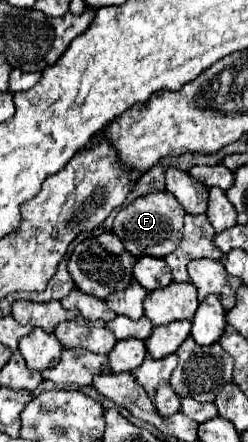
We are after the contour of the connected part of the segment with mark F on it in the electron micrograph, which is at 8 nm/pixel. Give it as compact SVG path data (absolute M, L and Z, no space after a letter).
M152 192L146 196L136 198L132 204L122 208L114 218L114 234L124 242L126 250L134 256L158 256L164 258L166 254L174 252L182 238L182 220L184 208L178 204L170 192Z

